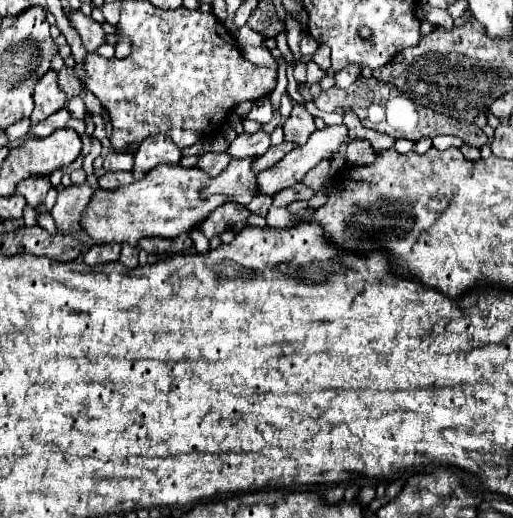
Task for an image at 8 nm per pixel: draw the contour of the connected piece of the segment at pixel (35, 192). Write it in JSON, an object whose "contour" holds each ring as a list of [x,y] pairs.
{"contour":[[[47,175],[45,177],[27,177],[25,181],[21,181],[17,185],[17,193],[21,193],[31,207],[37,207],[45,199],[49,189],[51,189],[51,181]]]}

